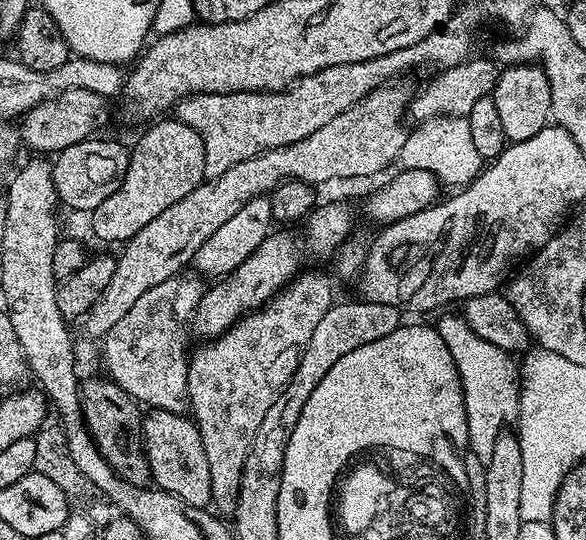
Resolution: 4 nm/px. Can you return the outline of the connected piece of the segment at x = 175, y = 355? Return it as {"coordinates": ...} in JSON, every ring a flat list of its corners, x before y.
{"coordinates":[[182,271,176,277,163,279,163,283,139,295,135,307,131,307,131,311,105,334,105,369,109,372,106,374,142,406,172,413,185,413,189,409,185,329,187,333,202,292,202,278,192,272]]}

